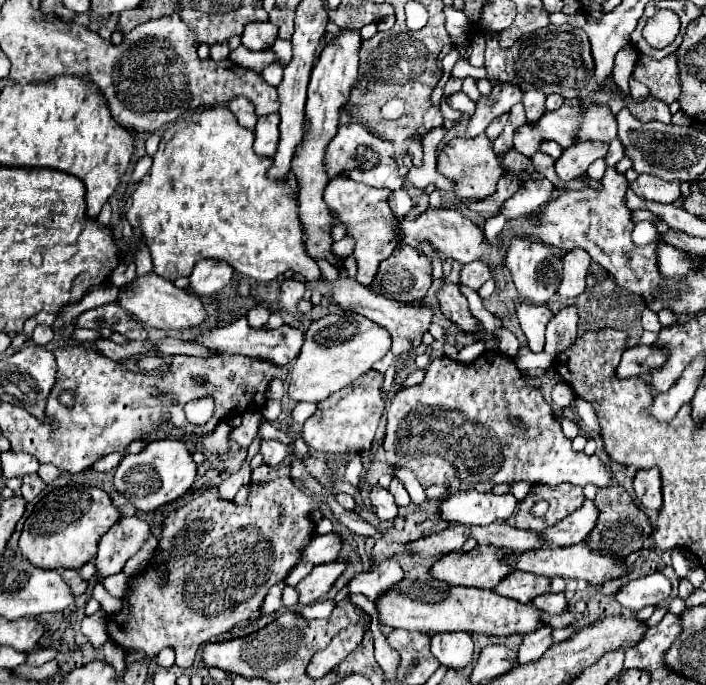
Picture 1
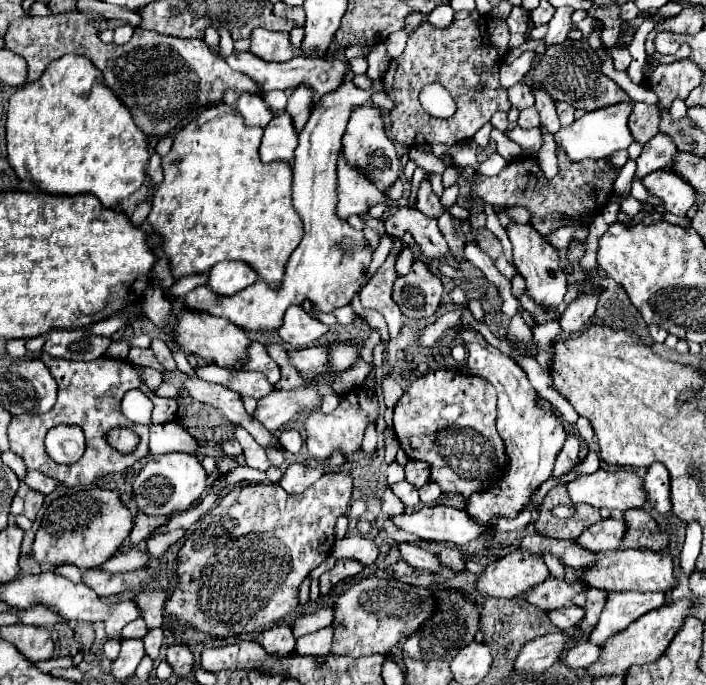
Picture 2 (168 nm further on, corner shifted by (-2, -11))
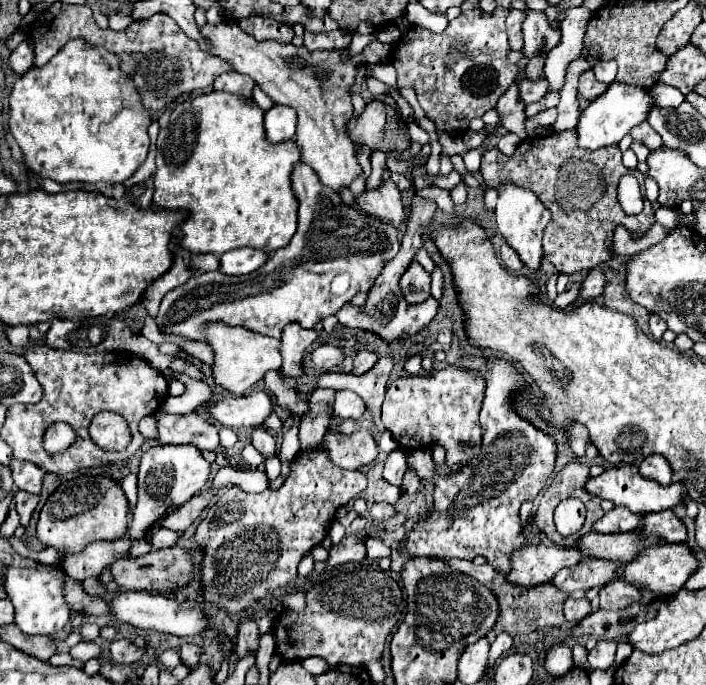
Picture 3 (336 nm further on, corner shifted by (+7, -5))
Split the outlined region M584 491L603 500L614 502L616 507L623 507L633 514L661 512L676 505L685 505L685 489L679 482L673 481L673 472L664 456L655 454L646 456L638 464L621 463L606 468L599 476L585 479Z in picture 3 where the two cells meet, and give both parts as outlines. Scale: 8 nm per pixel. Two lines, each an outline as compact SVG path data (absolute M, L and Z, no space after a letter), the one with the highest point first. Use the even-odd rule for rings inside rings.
M655 454L646 456L638 462L639 473L643 478L654 480L660 487L668 487L673 483L673 472L664 456Z
M621 463L611 468L606 468L599 476L585 479L584 491L603 500L614 502L616 507L623 507L633 514L647 512L661 512L676 505L685 505L685 489L679 482L673 481L668 487L660 487L654 480L640 476L638 464Z

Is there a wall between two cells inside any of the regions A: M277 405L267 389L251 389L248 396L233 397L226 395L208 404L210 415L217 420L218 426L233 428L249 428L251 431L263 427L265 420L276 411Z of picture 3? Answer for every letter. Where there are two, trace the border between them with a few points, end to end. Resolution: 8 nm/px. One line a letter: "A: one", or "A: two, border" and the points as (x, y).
A: one

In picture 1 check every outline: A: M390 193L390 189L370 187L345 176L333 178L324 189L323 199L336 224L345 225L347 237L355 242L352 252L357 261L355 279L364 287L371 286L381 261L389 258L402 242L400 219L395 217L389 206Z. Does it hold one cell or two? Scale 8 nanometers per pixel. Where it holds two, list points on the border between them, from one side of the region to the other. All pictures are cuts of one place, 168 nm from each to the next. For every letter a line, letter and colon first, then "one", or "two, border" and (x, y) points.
A: one

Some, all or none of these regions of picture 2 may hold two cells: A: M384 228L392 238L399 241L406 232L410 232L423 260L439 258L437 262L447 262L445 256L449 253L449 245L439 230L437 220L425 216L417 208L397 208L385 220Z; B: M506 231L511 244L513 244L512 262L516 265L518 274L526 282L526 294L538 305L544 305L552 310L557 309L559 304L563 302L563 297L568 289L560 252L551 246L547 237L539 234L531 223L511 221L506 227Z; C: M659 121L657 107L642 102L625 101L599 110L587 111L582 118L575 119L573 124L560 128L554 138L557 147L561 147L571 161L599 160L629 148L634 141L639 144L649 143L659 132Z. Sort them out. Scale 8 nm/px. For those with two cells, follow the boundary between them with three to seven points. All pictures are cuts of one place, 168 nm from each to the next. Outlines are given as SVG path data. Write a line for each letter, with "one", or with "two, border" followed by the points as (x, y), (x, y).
A: one
B: one
C: two, border (634, 103), (627, 120), (630, 134), (634, 140)

